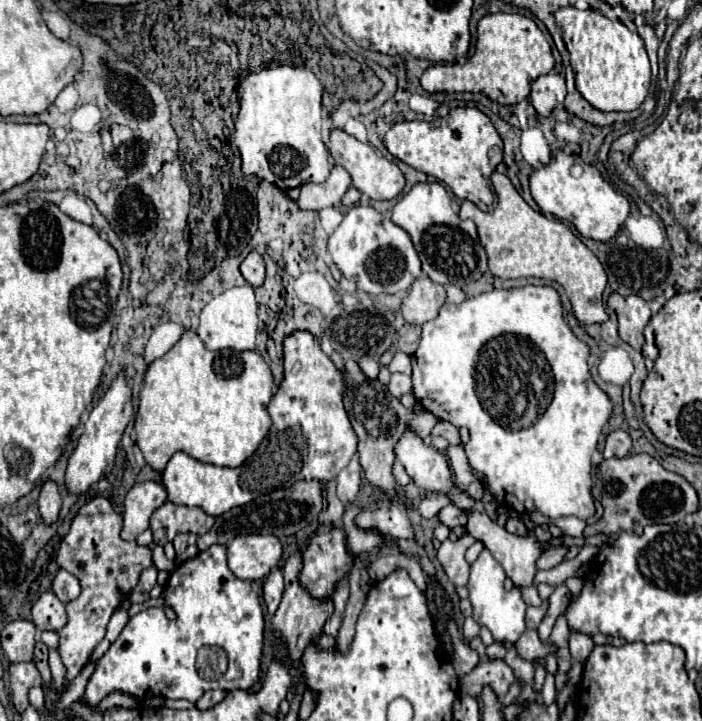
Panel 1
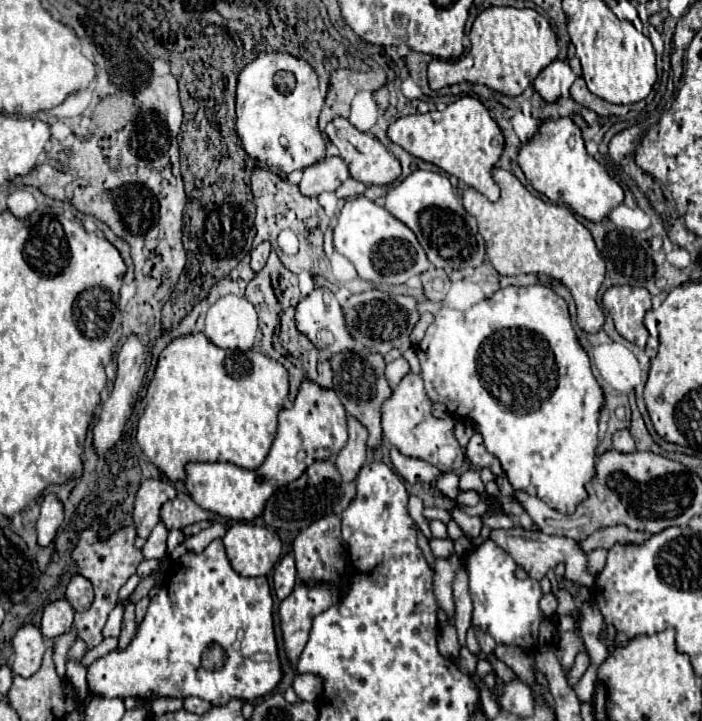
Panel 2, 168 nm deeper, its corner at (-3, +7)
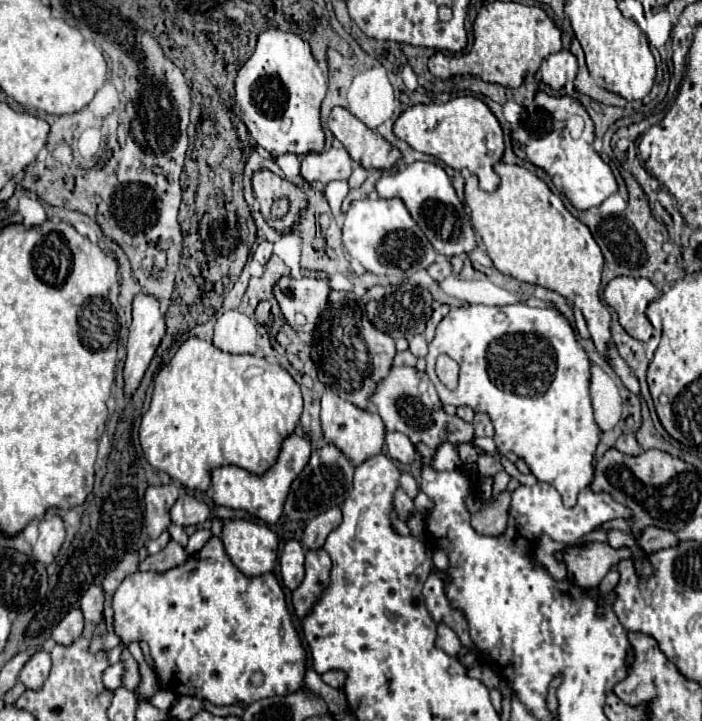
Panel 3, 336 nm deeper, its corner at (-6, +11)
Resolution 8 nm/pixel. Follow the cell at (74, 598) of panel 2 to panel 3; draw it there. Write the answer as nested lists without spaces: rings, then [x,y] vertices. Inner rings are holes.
[[[93,585],[83,593],[81,611],[83,611],[87,623],[97,625],[103,619],[103,603],[105,603],[105,593],[101,587]]]

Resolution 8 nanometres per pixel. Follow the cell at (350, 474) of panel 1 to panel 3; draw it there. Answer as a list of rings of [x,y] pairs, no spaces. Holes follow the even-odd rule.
[[[329,389],[321,399],[321,429],[325,435],[331,435],[331,441],[353,461],[353,465],[363,463],[367,457],[377,455],[383,449],[385,427],[375,405],[371,403],[367,409],[359,409],[357,405],[343,401],[339,395],[331,393]]]

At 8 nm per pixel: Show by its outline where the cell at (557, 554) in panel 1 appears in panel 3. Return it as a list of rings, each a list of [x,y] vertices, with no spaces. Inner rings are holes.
[[[647,527],[637,543],[645,553],[657,553],[659,549],[667,549],[671,545],[679,545],[679,537],[671,531],[663,531],[657,527]]]

